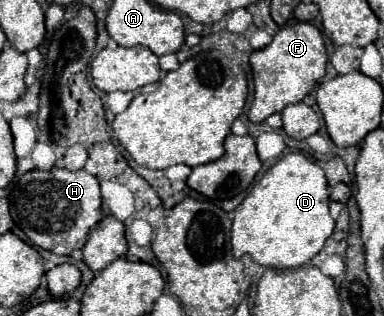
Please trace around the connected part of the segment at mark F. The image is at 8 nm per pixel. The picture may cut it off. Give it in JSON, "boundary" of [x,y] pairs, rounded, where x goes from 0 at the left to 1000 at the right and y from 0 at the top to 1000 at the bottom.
{"boundary":[[[773,70],[732,85],[701,146],[664,158],[651,174],[661,301],[648,380],[685,386],[711,354],[732,354],[742,335],[784,323],[846,241],[854,196],[839,104],[815,76]]]}

